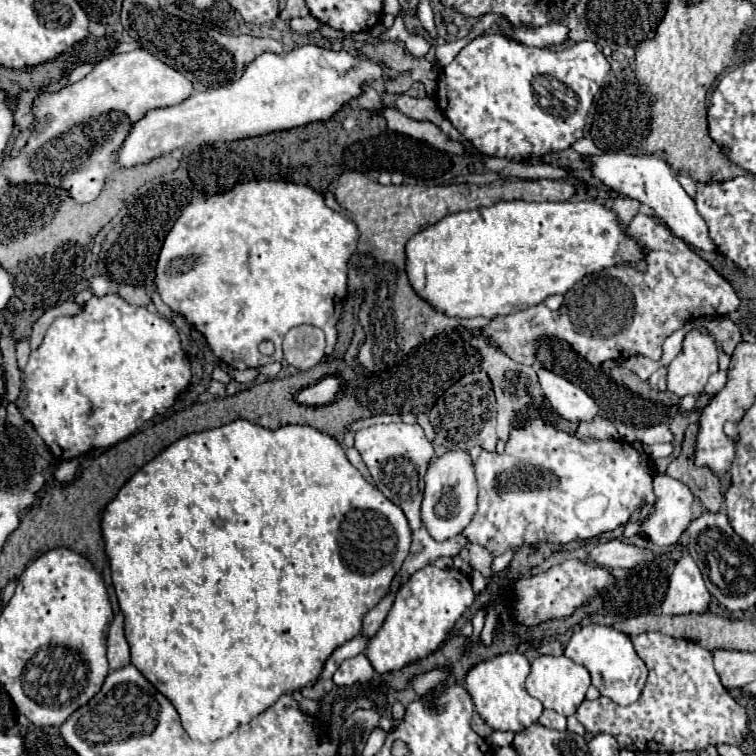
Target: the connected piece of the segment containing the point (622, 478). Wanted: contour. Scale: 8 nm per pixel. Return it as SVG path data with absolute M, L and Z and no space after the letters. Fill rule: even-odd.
M529 418L523 428L511 428L509 440L507 440L505 450L501 454L483 450L481 456L477 458L477 462L475 462L475 470L477 470L477 486L479 486L479 508L477 508L475 516L471 518L471 522L465 526L465 530L461 534L471 544L479 544L485 550L489 550L493 556L499 556L499 554L507 552L509 548L513 552L517 552L521 546L531 546L533 548L539 542L567 544L567 542L573 542L573 540L587 540L587 538L599 536L603 532L615 530L617 526L625 524L635 508L641 508L645 502L653 504L653 500L655 500L655 496L653 496L653 474L651 474L651 468L649 468L649 460L643 458L629 442L623 442L623 440L581 440L581 438L577 438L577 434L567 434L567 432L555 428L555 426L545 424L541 418ZM515 478L521 478L523 484L517 484ZM527 482L537 482L537 486L531 488L531 486L527 486Z

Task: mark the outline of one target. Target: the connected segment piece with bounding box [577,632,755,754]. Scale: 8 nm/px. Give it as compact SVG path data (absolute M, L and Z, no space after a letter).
M661 632L639 634L633 638L633 646L649 668L641 696L625 708L603 696L581 702L577 720L589 734L611 734L621 750L631 752L703 752L707 746L731 744L753 754L755 736L751 736L753 746L749 746L747 710L723 688L709 650L691 640L677 640Z

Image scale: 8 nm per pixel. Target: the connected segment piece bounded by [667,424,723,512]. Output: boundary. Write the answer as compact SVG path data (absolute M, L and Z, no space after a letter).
M689 424L683 438L681 454L667 466L667 474L675 480L681 480L695 498L701 500L703 508L709 512L717 512L723 504L719 478L709 468L697 468L693 464L693 446L695 446L697 424Z

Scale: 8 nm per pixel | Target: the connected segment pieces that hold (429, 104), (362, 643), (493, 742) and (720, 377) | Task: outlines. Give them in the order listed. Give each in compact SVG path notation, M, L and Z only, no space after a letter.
M401 94L401 96L397 96L397 102L393 106L413 120L429 120L429 122L437 124L449 138L465 142L465 138L453 128L453 124L443 118L441 110L437 108L437 104L431 98L413 98L413 96Z
M355 636L355 638L351 638L349 642L345 642L343 646L335 648L335 650L333 650L333 654L329 656L329 660L325 662L325 668L321 670L321 676L319 676L319 680L331 678L331 676L333 676L333 672L339 668L339 664L341 664L343 660L347 660L347 658L353 658L353 656L357 656L357 654L365 652L367 644L369 644L369 640L367 640L367 638L363 638L363 636Z
M493 732L491 736L483 738L489 746L507 746L513 742L513 732Z
M719 370L719 372L715 372L711 378L709 378L709 382L705 384L705 394L717 394L721 388L723 388L723 384L725 384L725 374Z

